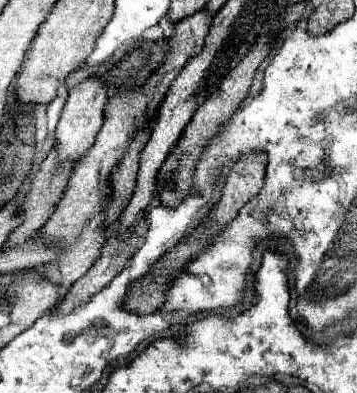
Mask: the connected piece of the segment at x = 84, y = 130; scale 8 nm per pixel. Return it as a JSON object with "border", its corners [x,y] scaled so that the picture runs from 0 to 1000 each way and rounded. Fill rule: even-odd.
{"border":[[[249,196],[238,206],[227,206],[221,216],[210,216],[204,226],[193,226],[193,247],[176,272],[171,308],[160,318],[165,405],[227,405],[244,389],[244,379],[266,359],[266,344],[283,328],[294,262],[300,262],[300,216],[272,196]]]}

